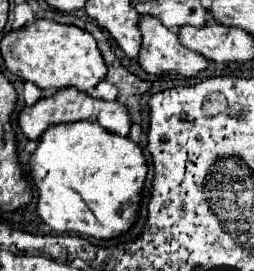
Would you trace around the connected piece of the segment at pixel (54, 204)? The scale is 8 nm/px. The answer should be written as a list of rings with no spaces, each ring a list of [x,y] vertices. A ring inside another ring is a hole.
[[[90,121],[54,125],[40,137],[38,149],[34,151],[30,165],[32,179],[38,189],[38,215],[55,232],[60,234],[68,232],[94,239],[116,239],[128,233],[136,223],[148,163],[140,145],[134,143],[132,139],[114,135]]]

